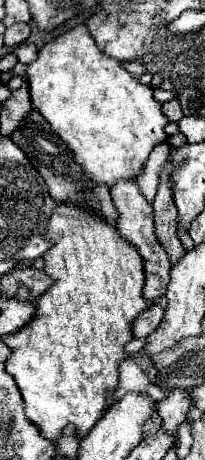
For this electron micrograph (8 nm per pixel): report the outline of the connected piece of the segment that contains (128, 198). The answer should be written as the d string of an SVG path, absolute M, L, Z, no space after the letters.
M119 179L111 187L111 195L113 195L113 203L117 205L117 211L119 211L119 223L121 223L119 225L119 235L125 237L129 243L133 243L135 249L139 251L139 255L143 257L145 283L151 285L151 287L143 289L143 295L151 303L155 297L165 295L165 289L169 285L169 271L171 271L169 257L167 257L165 249L155 239L155 231L153 231L153 205L141 195L135 179Z

